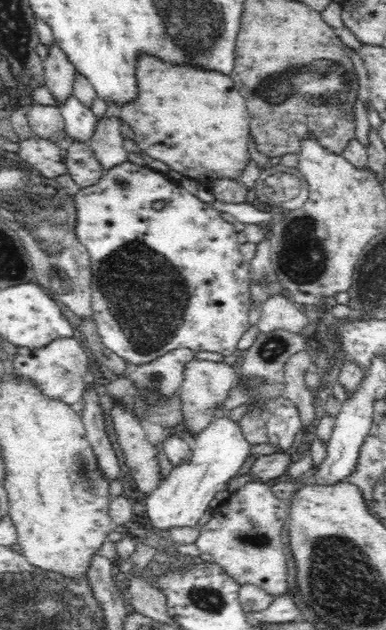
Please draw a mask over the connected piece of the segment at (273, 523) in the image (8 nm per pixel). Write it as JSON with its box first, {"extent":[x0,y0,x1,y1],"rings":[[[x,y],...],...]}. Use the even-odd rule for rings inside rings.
{"extent":[195,482,289,596],"rings":[[[250,482],[240,491],[230,496],[212,510],[212,516],[206,524],[197,528],[199,537],[195,544],[199,551],[210,554],[213,562],[219,564],[228,576],[239,585],[255,584],[274,596],[284,595],[288,590],[288,560],[286,560],[286,538],[282,538],[284,525],[288,524],[289,502],[280,500],[271,490],[270,483]]]}

